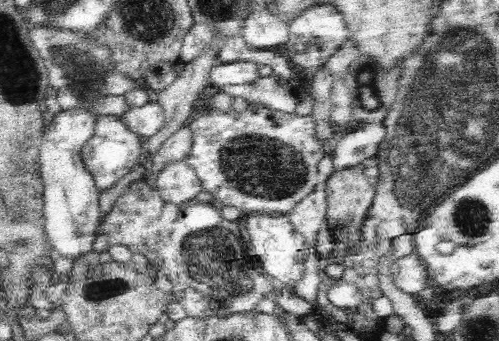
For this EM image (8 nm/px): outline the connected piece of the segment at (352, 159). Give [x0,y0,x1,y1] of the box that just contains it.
[331,123,387,173]

